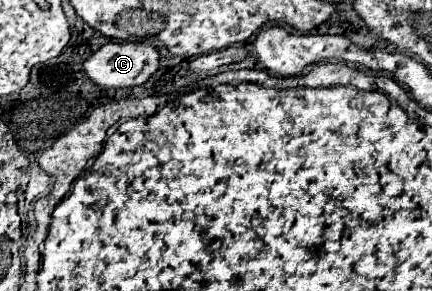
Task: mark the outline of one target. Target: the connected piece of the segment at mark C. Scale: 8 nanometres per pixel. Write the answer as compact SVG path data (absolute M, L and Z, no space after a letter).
M125 42L125 44L105 44L87 62L87 76L107 88L129 88L145 84L159 70L159 52L151 42Z

